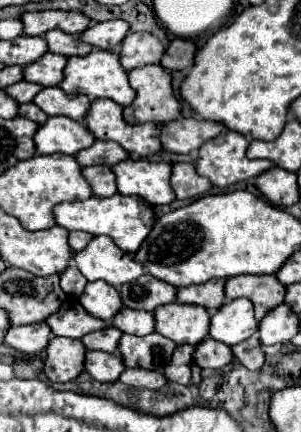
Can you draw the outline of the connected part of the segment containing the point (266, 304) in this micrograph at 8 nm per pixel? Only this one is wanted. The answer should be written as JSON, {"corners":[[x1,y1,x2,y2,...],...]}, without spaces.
{"corners":[[233,276,225,282,225,298,249,298,255,308,257,320,261,320,271,308,283,304,285,286,275,276]]}

